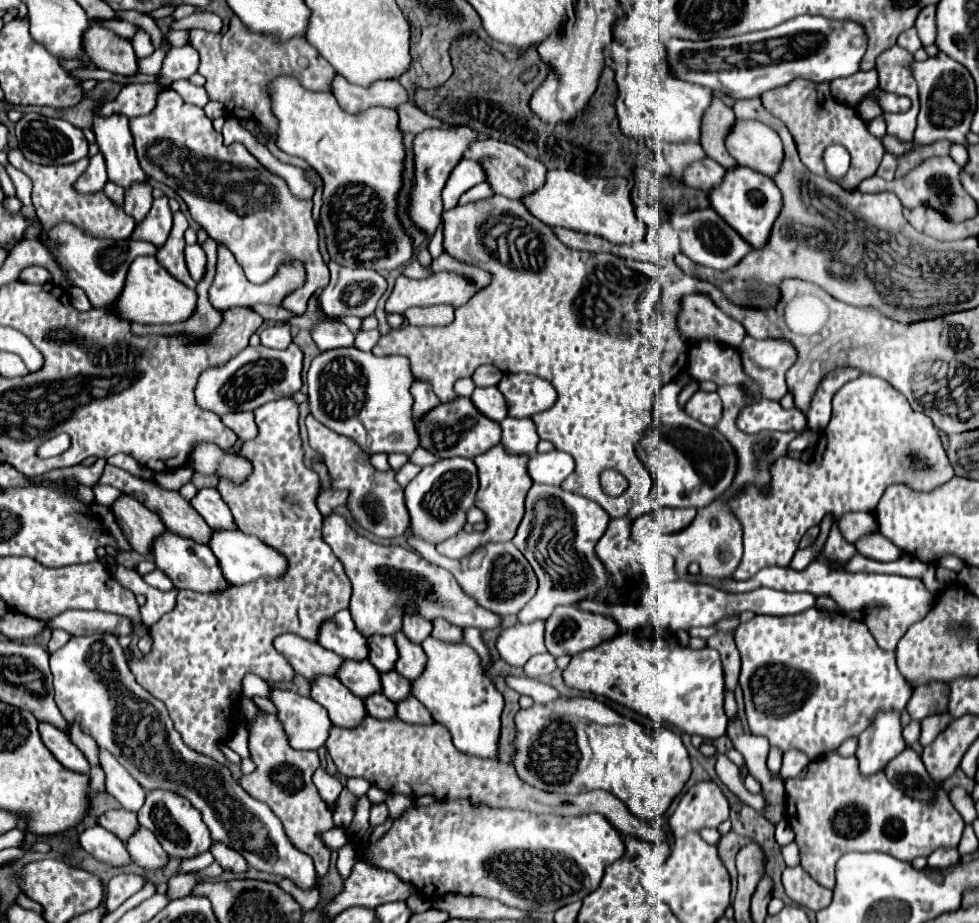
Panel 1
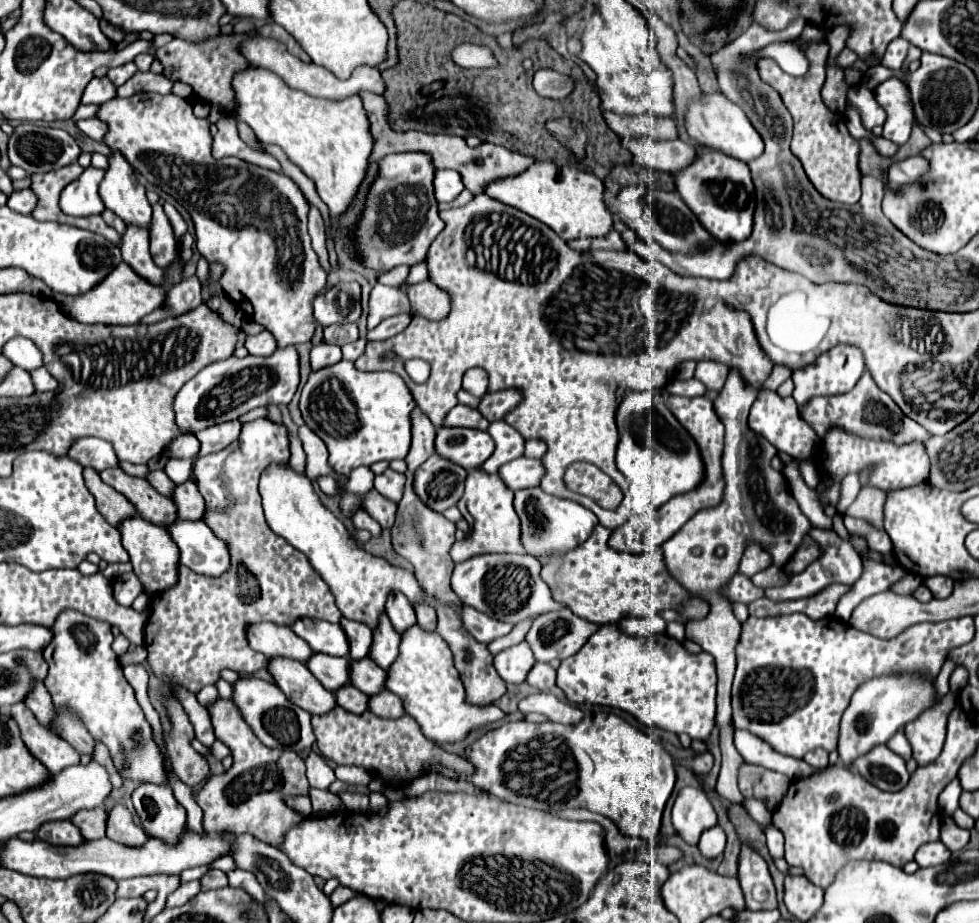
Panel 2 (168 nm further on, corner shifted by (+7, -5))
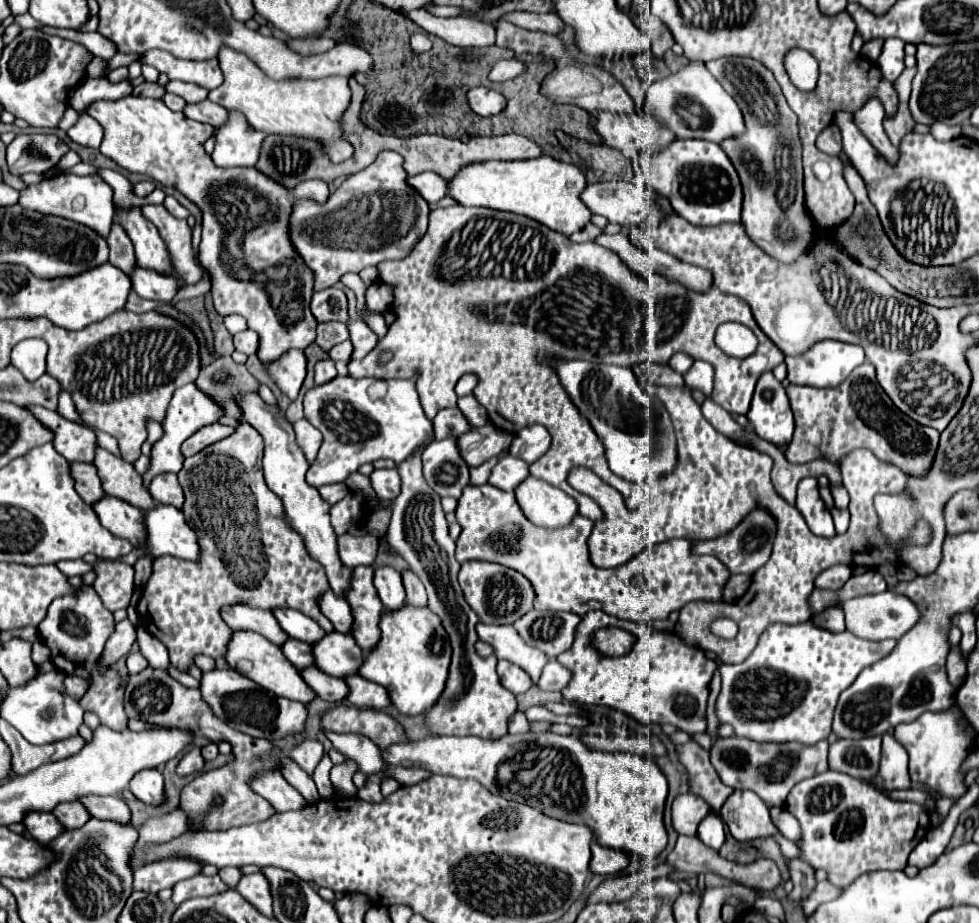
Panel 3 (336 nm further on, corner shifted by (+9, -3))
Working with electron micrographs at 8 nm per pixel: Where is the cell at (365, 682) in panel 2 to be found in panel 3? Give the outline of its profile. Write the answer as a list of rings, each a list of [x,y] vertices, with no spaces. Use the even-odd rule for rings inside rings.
[[[336,631],[328,633],[316,647],[316,663],[320,663],[318,669],[332,677],[346,679],[350,675],[358,675],[360,665],[364,663],[364,653],[356,645],[352,635],[340,635]]]

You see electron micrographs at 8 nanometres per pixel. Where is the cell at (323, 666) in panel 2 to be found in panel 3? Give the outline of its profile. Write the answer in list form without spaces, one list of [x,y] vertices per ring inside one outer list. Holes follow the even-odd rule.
[[[290,639],[288,643],[284,643],[282,653],[286,655],[286,659],[296,667],[296,669],[306,669],[306,667],[314,667],[316,659],[312,653],[312,647],[308,647],[308,643],[300,643],[296,639]]]

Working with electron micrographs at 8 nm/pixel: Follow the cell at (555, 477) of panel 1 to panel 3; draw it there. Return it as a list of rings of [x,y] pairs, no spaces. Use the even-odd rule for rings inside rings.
[[[504,455],[498,461],[498,465],[492,469],[492,475],[488,481],[492,481],[492,485],[498,489],[514,491],[528,475],[530,475],[528,463],[512,457],[512,455]]]

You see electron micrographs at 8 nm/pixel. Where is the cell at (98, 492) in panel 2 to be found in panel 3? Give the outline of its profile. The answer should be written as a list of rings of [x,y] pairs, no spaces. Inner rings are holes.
[[[72,463],[72,477],[76,479],[76,491],[78,495],[88,503],[94,505],[100,499],[104,499],[104,489],[98,479],[96,467],[88,463]]]

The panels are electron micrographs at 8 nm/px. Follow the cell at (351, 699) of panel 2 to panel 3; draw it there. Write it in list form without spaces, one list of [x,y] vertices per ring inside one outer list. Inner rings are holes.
[[[316,667],[316,671],[300,671],[304,675],[304,681],[316,691],[316,695],[324,701],[338,703],[348,697],[348,685],[342,679],[336,679],[332,675],[326,675]]]

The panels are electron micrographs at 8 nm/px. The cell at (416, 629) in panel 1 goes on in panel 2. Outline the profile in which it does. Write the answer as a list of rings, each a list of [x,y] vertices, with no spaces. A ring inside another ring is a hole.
[[[390,593],[388,601],[386,601],[386,615],[390,617],[390,621],[398,633],[402,633],[404,629],[408,629],[416,623],[414,607],[410,605],[410,601],[406,601],[404,593]]]

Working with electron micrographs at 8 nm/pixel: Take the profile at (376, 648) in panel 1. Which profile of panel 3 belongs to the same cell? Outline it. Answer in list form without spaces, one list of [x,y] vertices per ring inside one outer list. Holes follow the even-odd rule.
[[[326,591],[320,597],[320,609],[332,621],[334,631],[344,633],[344,635],[352,633],[354,617],[352,617],[352,609],[346,599],[336,599],[336,595],[332,595],[332,591]]]

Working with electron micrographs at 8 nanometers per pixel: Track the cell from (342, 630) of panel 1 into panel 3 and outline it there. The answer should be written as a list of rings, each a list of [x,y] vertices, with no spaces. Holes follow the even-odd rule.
[[[280,609],[280,611],[274,611],[274,615],[276,615],[280,627],[292,639],[300,639],[308,645],[316,645],[326,635],[326,631],[314,619],[308,619],[304,613],[300,613],[296,609]]]

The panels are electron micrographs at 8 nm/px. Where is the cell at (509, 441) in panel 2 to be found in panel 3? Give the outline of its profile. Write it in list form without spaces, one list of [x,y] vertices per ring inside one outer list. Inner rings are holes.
[[[496,455],[496,457],[488,459],[486,463],[482,463],[480,467],[472,467],[472,469],[470,469],[470,483],[472,483],[472,485],[482,485],[482,483],[486,483],[488,477],[490,477],[492,467],[494,467],[500,459],[502,459],[502,455]]]

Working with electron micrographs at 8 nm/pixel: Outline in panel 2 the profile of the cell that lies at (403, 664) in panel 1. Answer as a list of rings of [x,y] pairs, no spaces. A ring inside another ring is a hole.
[[[382,613],[378,627],[374,629],[374,645],[370,647],[370,659],[376,661],[378,667],[388,669],[398,657],[398,645],[400,645],[400,635],[394,631],[388,615]]]

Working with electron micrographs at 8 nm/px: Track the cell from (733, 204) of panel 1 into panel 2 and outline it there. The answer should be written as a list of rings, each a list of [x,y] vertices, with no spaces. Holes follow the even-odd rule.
[[[698,145],[696,151],[698,161],[694,161],[694,165],[688,165],[674,177],[678,195],[682,197],[682,201],[686,201],[698,221],[706,225],[706,231],[712,237],[724,243],[738,243],[748,239],[754,215],[754,185],[748,165],[704,145]]]

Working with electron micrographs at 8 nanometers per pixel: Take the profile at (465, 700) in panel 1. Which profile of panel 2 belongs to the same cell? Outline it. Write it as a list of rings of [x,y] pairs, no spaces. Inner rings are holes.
[[[418,623],[400,635],[398,661],[390,665],[384,687],[402,699],[406,713],[420,725],[422,733],[438,743],[462,741],[472,729],[506,717],[496,705],[474,707],[466,703],[466,691],[454,667],[452,651],[436,631],[426,633]]]

